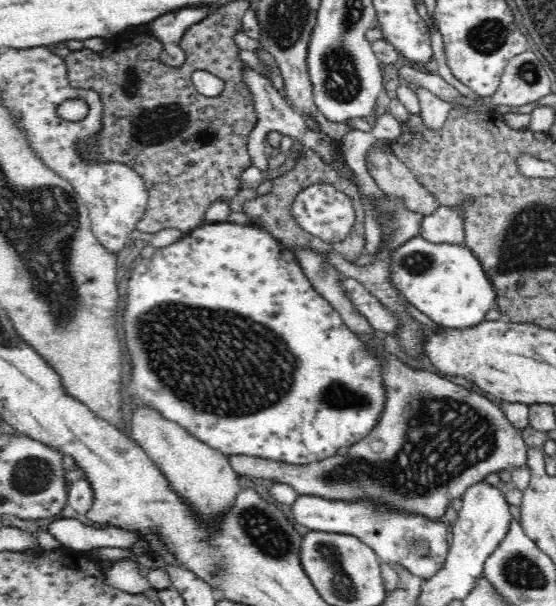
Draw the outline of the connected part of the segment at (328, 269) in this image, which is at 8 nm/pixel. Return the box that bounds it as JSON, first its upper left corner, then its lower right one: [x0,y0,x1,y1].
[227,246,527,519]

